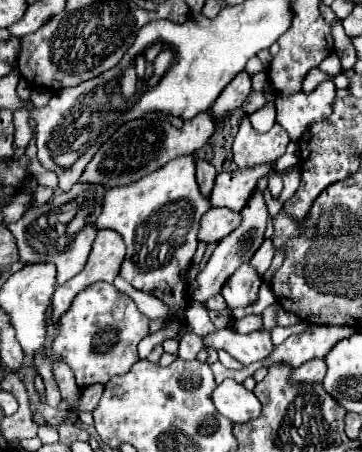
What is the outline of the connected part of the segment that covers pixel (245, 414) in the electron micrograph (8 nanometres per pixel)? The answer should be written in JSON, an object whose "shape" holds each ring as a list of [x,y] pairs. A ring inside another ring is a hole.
{"shape":[[[230,378],[216,386],[212,400],[216,404],[216,410],[232,424],[254,420],[260,414],[260,400],[254,396],[254,392],[246,390],[242,384]]]}

